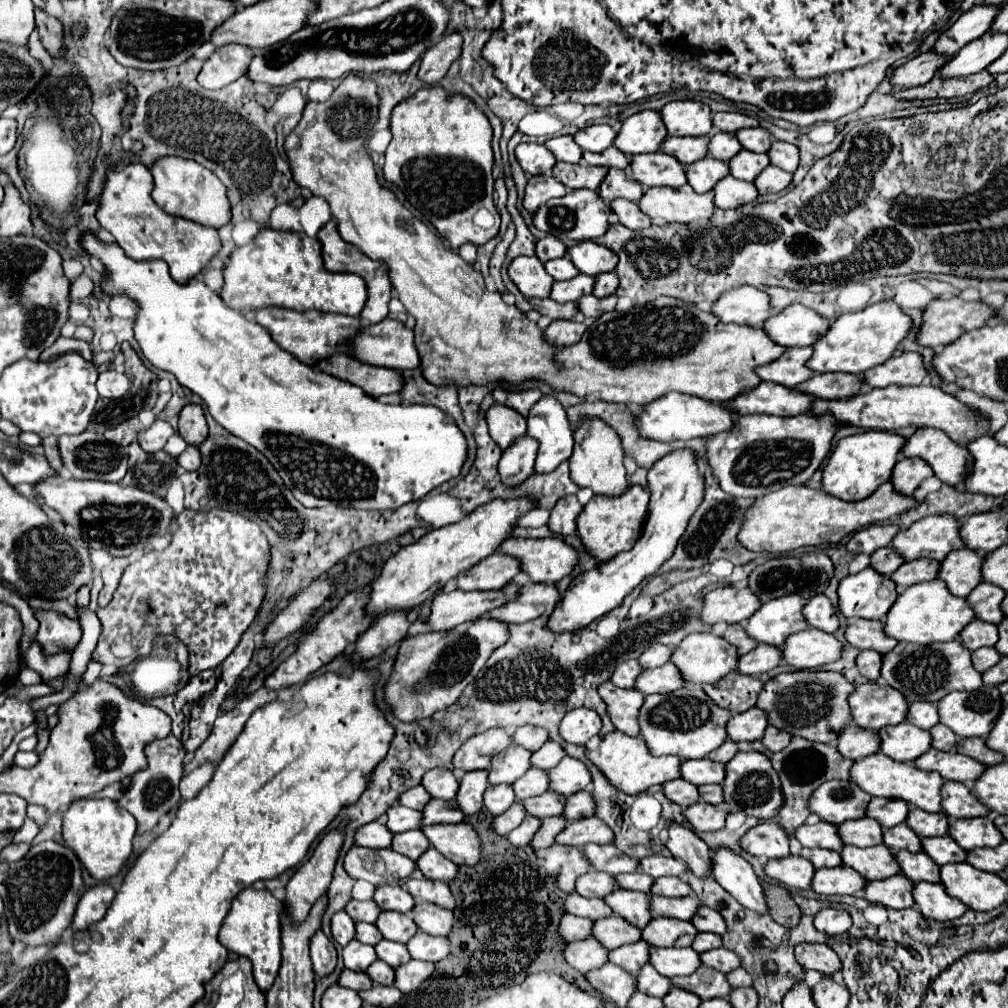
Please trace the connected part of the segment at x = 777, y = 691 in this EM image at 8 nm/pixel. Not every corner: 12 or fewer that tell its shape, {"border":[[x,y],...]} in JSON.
{"border":[[840,672],[768,680],[758,708],[770,724],[834,744],[854,724]]}

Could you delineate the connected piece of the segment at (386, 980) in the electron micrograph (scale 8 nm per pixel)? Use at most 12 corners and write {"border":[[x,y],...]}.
{"border":[[382,960],[368,966],[366,974],[376,984],[392,986],[394,968]]}

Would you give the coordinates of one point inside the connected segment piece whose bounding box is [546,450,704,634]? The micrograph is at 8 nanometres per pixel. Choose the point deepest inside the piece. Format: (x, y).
(676, 488)

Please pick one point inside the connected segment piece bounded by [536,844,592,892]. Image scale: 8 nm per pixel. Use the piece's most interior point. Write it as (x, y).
(573, 863)

